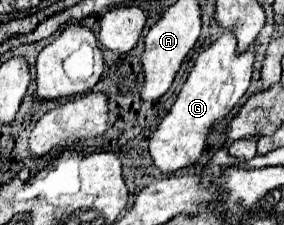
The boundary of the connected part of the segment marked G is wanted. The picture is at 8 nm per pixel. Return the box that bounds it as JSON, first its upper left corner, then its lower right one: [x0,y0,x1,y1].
[148,32,254,174]

